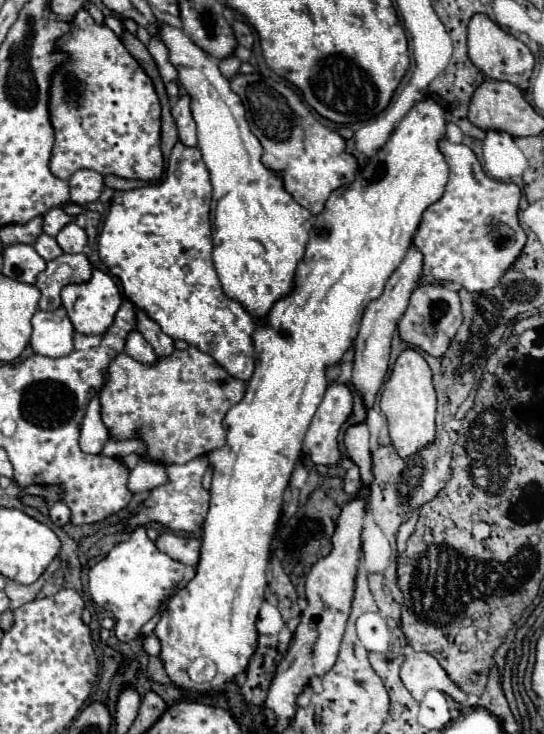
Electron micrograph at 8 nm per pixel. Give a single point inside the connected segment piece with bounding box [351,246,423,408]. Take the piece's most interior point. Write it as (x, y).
(372, 344)

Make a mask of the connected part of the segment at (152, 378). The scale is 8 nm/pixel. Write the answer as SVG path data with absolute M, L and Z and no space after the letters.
M189 346L187 350L175 350L171 356L159 358L153 366L135 362L127 354L119 354L109 364L109 370L107 386L101 390L101 414L113 440L141 436L149 446L147 458L161 464L185 464L201 454L209 454L211 450L225 446L223 418L227 410L243 398L245 382L227 374L209 354Z

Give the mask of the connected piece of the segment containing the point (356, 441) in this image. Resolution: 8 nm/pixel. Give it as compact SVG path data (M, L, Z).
M357 424L357 426L351 426L347 430L345 448L347 448L349 458L361 470L363 486L369 486L373 476L371 476L371 452L369 452L369 430L367 430L367 424Z

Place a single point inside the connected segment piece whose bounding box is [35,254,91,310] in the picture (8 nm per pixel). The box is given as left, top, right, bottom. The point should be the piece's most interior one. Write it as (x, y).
(68, 268)

